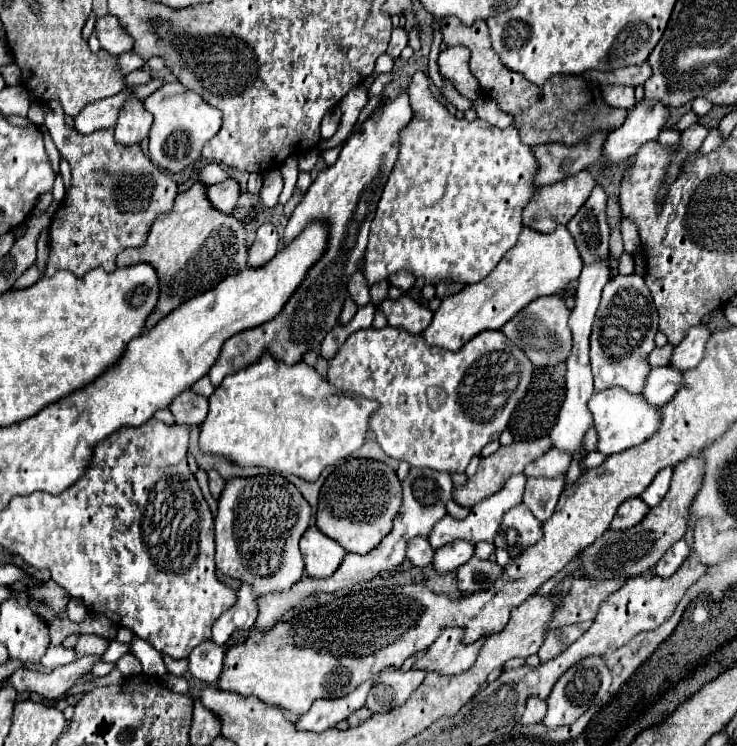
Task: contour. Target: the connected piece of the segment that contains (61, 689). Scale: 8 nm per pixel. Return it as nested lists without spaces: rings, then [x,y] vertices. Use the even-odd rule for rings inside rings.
[[[82,657],[64,667],[56,667],[50,673],[40,673],[34,669],[18,669],[8,677],[8,685],[16,691],[38,693],[48,701],[56,701],[62,693],[66,693],[78,677],[82,677],[100,657]]]

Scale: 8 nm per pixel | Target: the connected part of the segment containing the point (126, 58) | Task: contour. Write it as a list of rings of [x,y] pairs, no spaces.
[[[124,53],[124,55],[120,55],[120,67],[122,67],[124,75],[128,75],[128,73],[132,73],[136,69],[142,69],[144,65],[146,65],[146,59],[142,59],[136,53]]]

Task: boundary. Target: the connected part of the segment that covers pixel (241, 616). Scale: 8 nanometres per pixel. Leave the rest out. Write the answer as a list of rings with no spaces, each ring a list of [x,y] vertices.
[[[250,587],[238,589],[238,601],[230,607],[212,627],[212,641],[224,645],[234,631],[246,631],[256,623],[258,617],[258,595]]]

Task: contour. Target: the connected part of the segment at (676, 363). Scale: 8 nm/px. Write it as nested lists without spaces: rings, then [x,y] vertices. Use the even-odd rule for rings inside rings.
[[[702,325],[688,329],[682,343],[678,343],[676,349],[672,351],[668,365],[678,371],[686,371],[686,369],[696,367],[700,363],[700,359],[704,357],[704,345],[706,345],[708,337],[710,337],[710,331]]]

